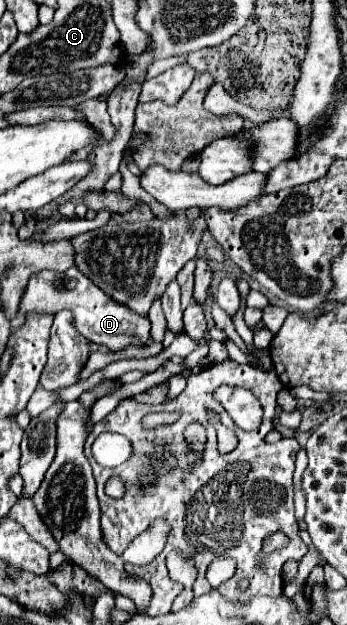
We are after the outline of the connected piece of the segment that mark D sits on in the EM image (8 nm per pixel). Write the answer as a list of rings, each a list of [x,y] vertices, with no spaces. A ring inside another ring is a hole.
[[[76,267],[64,271],[64,273],[52,273],[52,271],[40,271],[30,277],[28,287],[20,299],[20,313],[24,317],[28,315],[54,315],[62,309],[72,311],[74,325],[86,339],[104,345],[110,351],[124,349],[128,345],[146,345],[150,341],[150,321],[146,317],[140,317],[138,313],[132,313],[128,305],[120,305],[118,301],[112,301],[102,289],[98,289],[88,277],[84,277]]]

